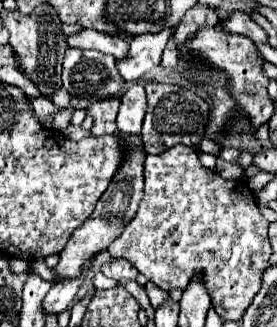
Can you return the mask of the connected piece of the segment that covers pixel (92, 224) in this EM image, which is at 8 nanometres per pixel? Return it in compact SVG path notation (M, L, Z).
M117 134L117 138L119 138L121 148L125 148L125 160L121 162L121 168L117 168L117 172L115 172L109 188L107 188L107 190L103 192L103 196L99 198L99 202L97 202L93 214L89 216L89 220L85 220L85 224L83 224L81 228L77 228L77 230L73 232L73 236L69 238L67 246L65 246L63 252L59 254L59 256L61 256L59 266L57 266L55 270L49 270L43 260L33 262L33 270L35 270L41 278L45 278L45 280L49 280L49 282L59 282L59 280L63 280L63 278L77 278L79 272L81 272L83 262L85 262L89 256L107 250L107 246L109 246L117 236L121 236L125 224L129 224L129 222L133 220L133 216L137 214L139 202L141 202L141 198L143 198L143 164L145 164L147 152L145 152L145 148L143 148L143 144L141 144L141 136L121 136L121 134Z

